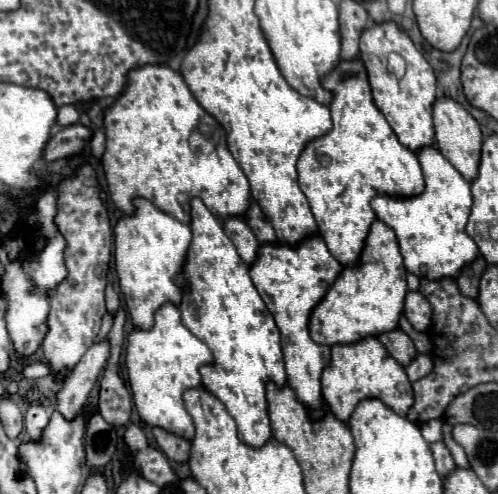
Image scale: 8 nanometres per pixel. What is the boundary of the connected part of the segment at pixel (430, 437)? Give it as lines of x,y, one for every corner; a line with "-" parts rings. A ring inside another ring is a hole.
432,419
432,421
422,423
422,425
420,425
422,437
424,437
428,443
442,441
442,425
444,425
444,421
442,421
442,419

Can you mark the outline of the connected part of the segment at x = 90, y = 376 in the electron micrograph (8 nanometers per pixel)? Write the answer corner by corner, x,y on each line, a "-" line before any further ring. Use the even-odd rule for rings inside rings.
110,341
94,343
82,357
82,361
74,367
70,377
64,381
62,391
58,393
56,409
64,413
64,417
76,417
76,413
86,405
92,387
98,381
98,375
106,367
110,357

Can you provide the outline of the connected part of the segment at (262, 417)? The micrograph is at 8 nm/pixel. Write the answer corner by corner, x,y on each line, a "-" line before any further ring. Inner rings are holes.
192,199
190,205
194,237
184,271
178,277
178,283
190,285
190,293
184,293
180,305
182,321
214,355
214,365
200,369
204,387
222,401
234,417
240,441
250,447
262,447
272,439
266,383
272,381
276,387
286,385
280,331
250,279
248,265
240,261
236,247
226,237
220,219
214,217
200,199

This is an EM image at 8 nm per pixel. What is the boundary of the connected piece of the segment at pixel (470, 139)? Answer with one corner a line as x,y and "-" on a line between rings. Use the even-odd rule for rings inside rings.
442,97
434,103
434,129
436,129
436,145
440,153
460,171
466,181
474,181
478,177
480,165
480,149
482,149
482,131
478,121
456,101

